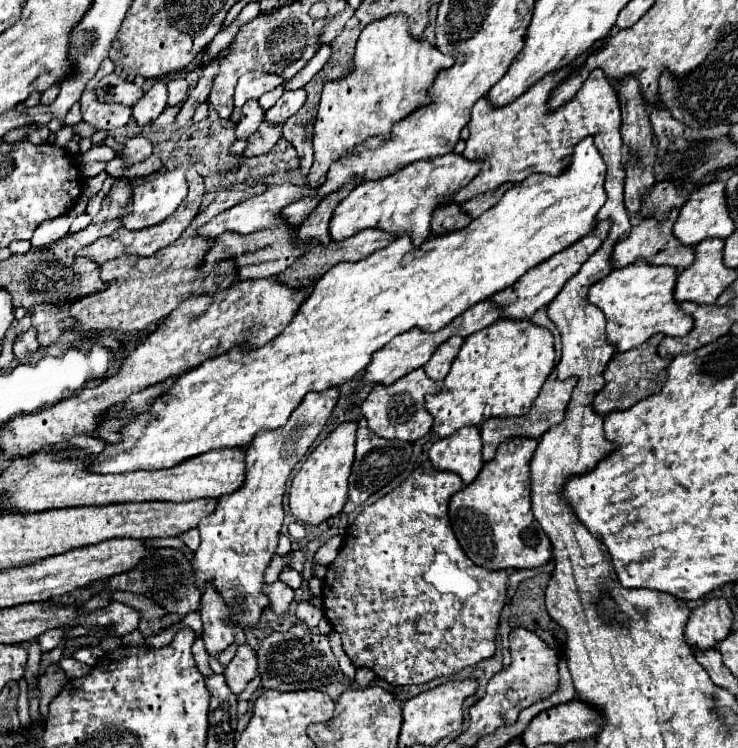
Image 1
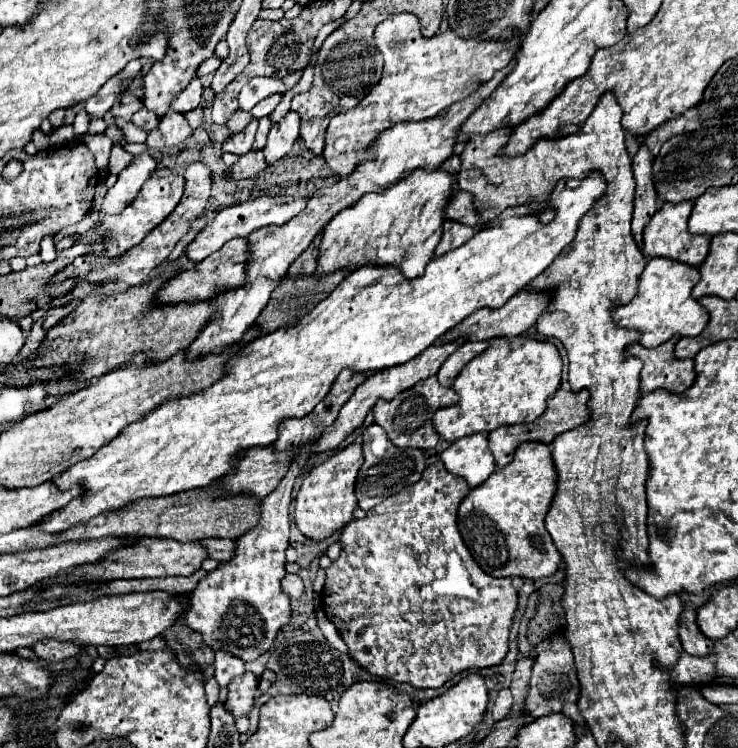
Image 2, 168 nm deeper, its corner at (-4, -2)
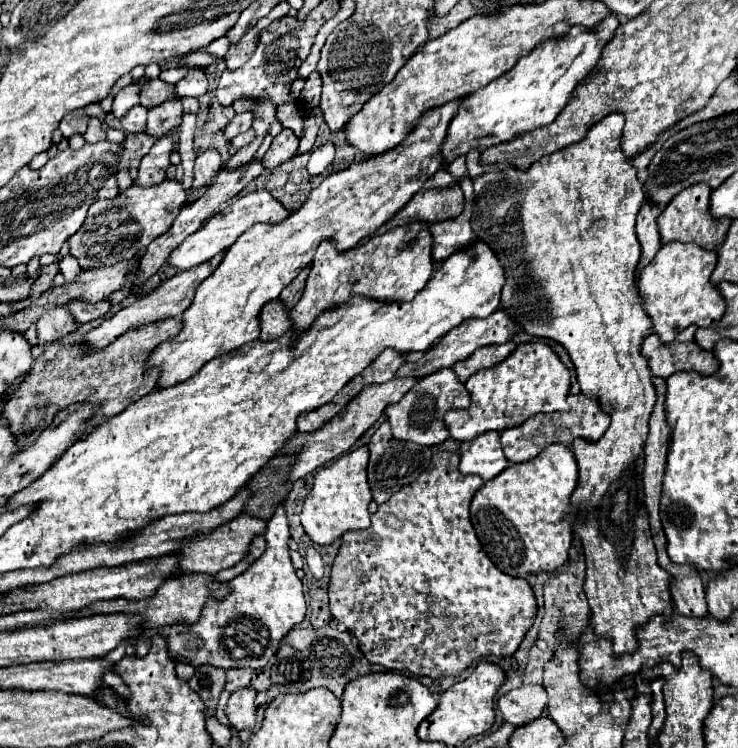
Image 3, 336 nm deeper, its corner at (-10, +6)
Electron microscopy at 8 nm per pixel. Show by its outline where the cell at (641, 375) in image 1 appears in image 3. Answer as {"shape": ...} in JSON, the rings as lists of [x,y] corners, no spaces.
{"shape":[[[688,326],[682,334],[676,336],[670,344],[662,344],[660,338],[652,332],[642,344],[642,354],[650,360],[650,370],[654,376],[668,378],[674,372],[698,372],[700,376],[712,376],[718,368],[718,360],[712,352],[702,350],[694,342],[696,326]]]}

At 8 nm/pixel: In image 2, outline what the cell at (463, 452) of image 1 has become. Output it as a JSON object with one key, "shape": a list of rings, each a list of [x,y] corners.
{"shape":[[[482,432],[450,444],[440,454],[440,460],[450,474],[468,480],[470,488],[480,486],[496,470],[496,462],[488,448],[488,436]]]}

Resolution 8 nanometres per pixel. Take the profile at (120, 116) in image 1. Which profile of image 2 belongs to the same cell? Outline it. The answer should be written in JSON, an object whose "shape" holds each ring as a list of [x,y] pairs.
{"shape":[[[128,92],[128,94],[124,94],[122,98],[118,98],[118,100],[114,102],[114,106],[112,106],[110,112],[112,112],[114,118],[130,120],[142,106],[144,106],[142,98],[138,98],[138,96],[134,96],[132,92]]]}

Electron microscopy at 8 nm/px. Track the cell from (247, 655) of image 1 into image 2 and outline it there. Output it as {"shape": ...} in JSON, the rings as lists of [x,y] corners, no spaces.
{"shape":[[[246,672],[244,676],[240,676],[238,680],[232,680],[228,686],[228,700],[226,700],[226,710],[234,716],[248,716],[252,706],[254,706],[254,696],[256,696],[256,688],[258,688],[258,680],[254,678],[254,674]]]}

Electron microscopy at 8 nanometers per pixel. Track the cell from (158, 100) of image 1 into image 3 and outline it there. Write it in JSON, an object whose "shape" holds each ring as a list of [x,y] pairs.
{"shape":[[[134,106],[124,118],[122,118],[122,126],[126,132],[142,132],[146,130],[146,112],[148,108],[144,106]]]}

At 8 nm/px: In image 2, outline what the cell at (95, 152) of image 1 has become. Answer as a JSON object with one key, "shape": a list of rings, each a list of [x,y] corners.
{"shape":[[[84,134],[82,142],[90,148],[90,152],[96,156],[96,164],[100,174],[104,174],[104,170],[108,168],[108,158],[110,158],[110,148],[112,148],[112,140],[106,134]]]}

